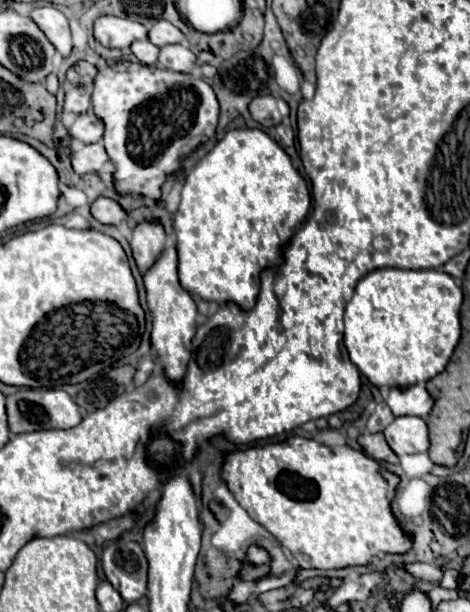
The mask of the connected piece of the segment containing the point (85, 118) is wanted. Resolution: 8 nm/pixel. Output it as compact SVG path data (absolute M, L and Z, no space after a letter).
M86 112L76 116L76 120L68 126L68 134L74 140L80 140L84 144L94 144L102 140L104 124L94 116L94 112Z

